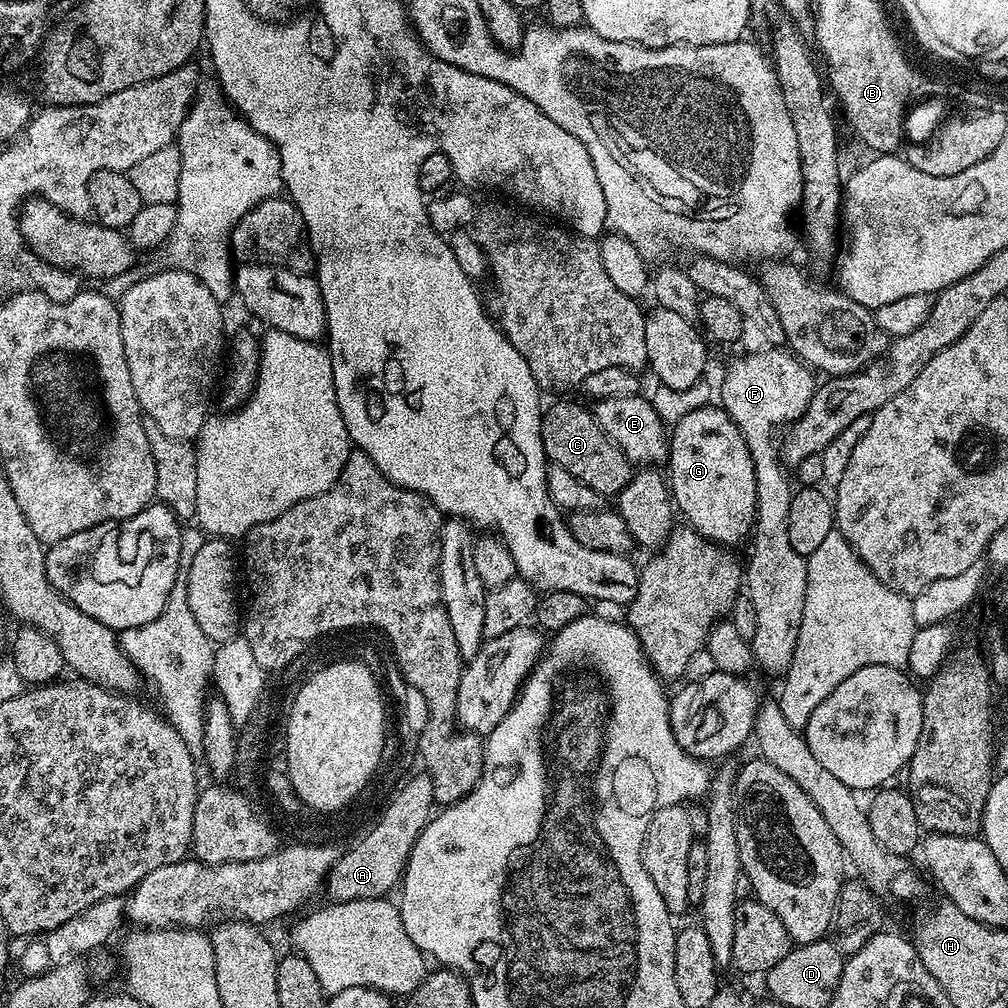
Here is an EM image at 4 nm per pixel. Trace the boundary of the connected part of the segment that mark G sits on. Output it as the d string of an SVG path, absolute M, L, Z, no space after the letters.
M719 406L690 410L686 418L675 421L670 428L666 479L670 485L671 499L677 513L684 515L683 523L713 544L736 546L749 539L756 518L756 479L754 462L742 438L742 430Z

